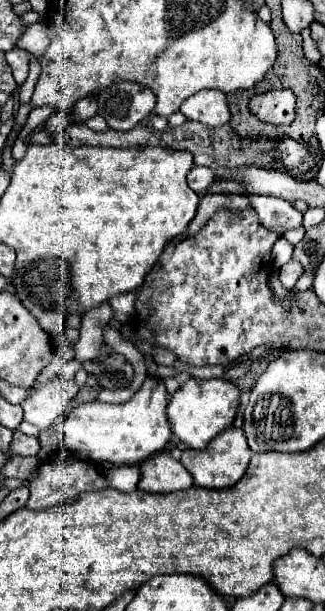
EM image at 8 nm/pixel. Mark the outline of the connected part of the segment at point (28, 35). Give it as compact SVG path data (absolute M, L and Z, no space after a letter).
M34 22L24 30L16 48L24 48L40 58L42 50L46 50L46 44L50 44L50 28L46 28L44 22Z

